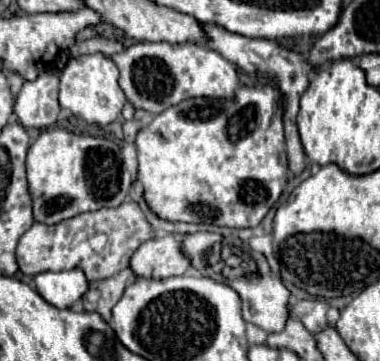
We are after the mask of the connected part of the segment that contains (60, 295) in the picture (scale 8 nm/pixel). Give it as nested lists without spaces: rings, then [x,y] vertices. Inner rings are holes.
[[[62,270],[62,272],[40,272],[34,276],[38,294],[46,298],[56,308],[70,308],[88,290],[88,280],[82,270]]]

